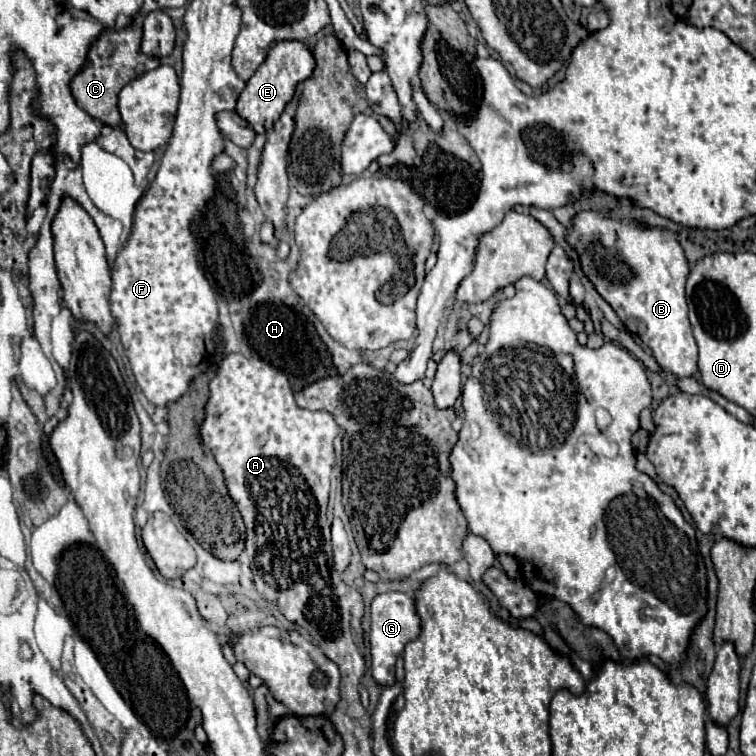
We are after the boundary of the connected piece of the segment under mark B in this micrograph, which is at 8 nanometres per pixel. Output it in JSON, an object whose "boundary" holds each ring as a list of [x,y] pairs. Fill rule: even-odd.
{"boundary":[[[585,211],[575,215],[573,227],[569,233],[569,243],[577,249],[581,267],[585,275],[591,279],[599,295],[615,309],[623,325],[639,335],[639,339],[653,351],[655,361],[663,371],[673,373],[675,377],[693,377],[697,375],[697,343],[691,333],[689,317],[687,317],[687,301],[685,284],[689,265],[681,245],[677,243],[677,235],[667,229],[645,229],[633,221],[613,221],[595,211]]]}

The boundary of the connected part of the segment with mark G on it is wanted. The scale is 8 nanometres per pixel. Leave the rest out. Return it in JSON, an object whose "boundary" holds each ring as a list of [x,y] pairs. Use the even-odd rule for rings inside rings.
{"boundary":[[[389,591],[389,593],[381,593],[375,597],[375,601],[371,603],[369,645],[371,645],[371,657],[373,657],[371,673],[379,687],[391,687],[395,683],[395,661],[397,661],[399,653],[403,651],[403,647],[409,641],[417,639],[419,633],[421,633],[421,617],[417,615],[413,595]]]}

